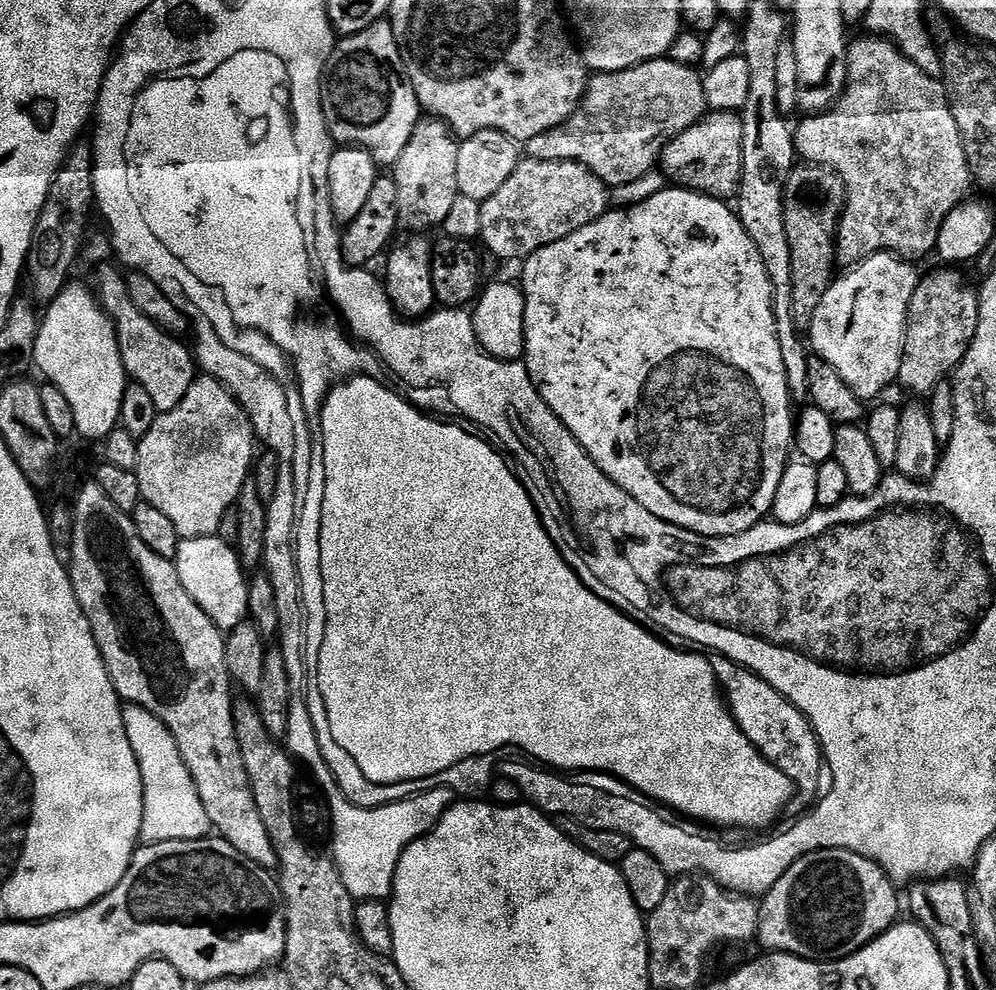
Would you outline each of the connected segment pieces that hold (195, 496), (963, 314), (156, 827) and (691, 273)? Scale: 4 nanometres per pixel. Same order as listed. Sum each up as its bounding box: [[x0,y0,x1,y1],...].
[[135,374,257,539],[899,272,980,398],[124,704,210,844],[522,186,794,538]]

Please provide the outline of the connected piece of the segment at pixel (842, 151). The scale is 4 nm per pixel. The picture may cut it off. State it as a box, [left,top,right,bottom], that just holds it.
[794,38,974,266]

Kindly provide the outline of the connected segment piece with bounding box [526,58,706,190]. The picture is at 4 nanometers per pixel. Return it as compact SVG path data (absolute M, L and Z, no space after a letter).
M667 58L647 60L626 70L595 73L587 81L584 97L575 114L556 128L538 134L538 138L527 140L526 156L542 162L575 162L613 190L653 171L665 146L678 138L678 134L694 126L705 114L704 82L696 68L687 68Z

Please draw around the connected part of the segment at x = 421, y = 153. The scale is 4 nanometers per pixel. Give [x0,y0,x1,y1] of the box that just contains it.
[390,118,460,234]

